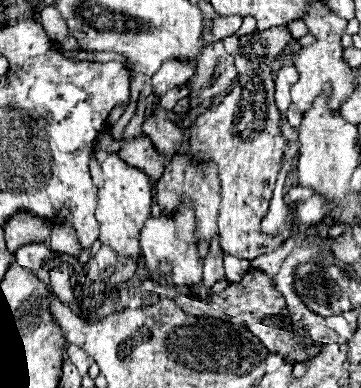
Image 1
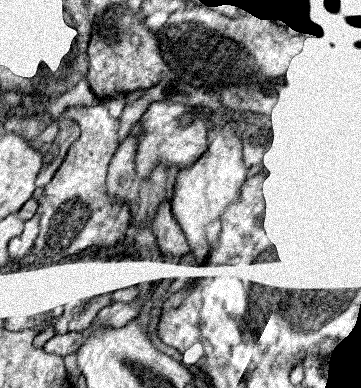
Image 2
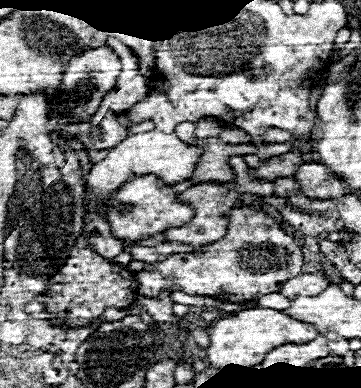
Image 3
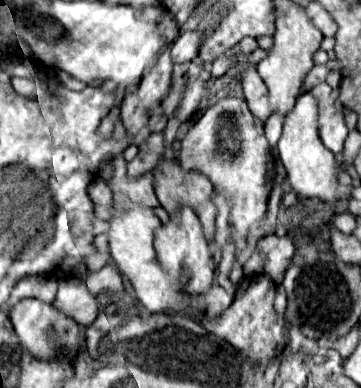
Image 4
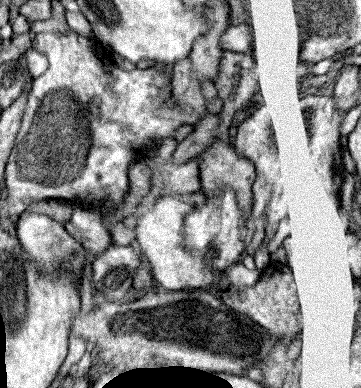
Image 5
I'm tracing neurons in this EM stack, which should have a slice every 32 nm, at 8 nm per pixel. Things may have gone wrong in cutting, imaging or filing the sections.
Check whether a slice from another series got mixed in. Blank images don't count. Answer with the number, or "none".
none

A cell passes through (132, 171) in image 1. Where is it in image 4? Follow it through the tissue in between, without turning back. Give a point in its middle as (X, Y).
(132, 239)

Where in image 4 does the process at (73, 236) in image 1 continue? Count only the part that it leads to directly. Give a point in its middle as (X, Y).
(73, 298)

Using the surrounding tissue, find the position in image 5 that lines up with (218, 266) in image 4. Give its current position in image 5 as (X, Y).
(245, 249)

